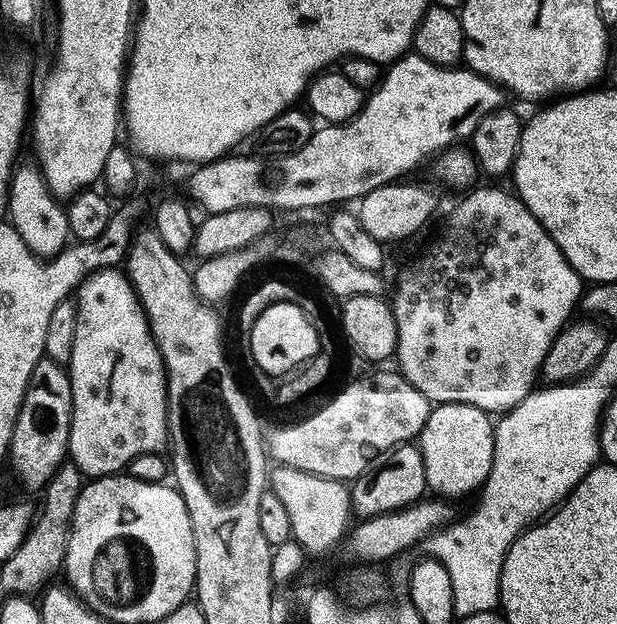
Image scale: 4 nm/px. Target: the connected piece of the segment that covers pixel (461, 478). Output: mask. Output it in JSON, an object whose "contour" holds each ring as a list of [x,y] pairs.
{"contour":[[[439,404],[427,418],[427,426],[419,437],[419,447],[427,470],[428,491],[441,498],[469,496],[473,491],[484,489],[489,475],[493,473],[495,458],[495,420],[492,415],[475,406],[462,404]]]}

